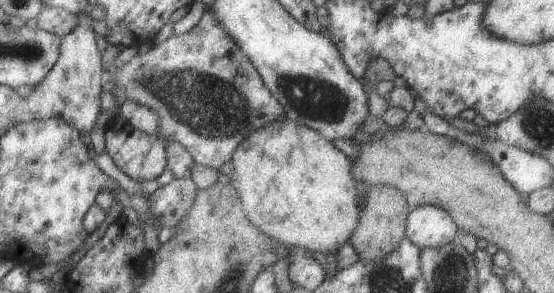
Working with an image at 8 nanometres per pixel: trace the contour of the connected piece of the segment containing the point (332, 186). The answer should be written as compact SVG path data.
M288 116L277 119L249 137L238 146L232 160L232 180L247 213L248 219L272 239L290 247L324 254L332 254L345 242L359 222L356 206L356 188L350 174L348 158L318 130L302 125Z

